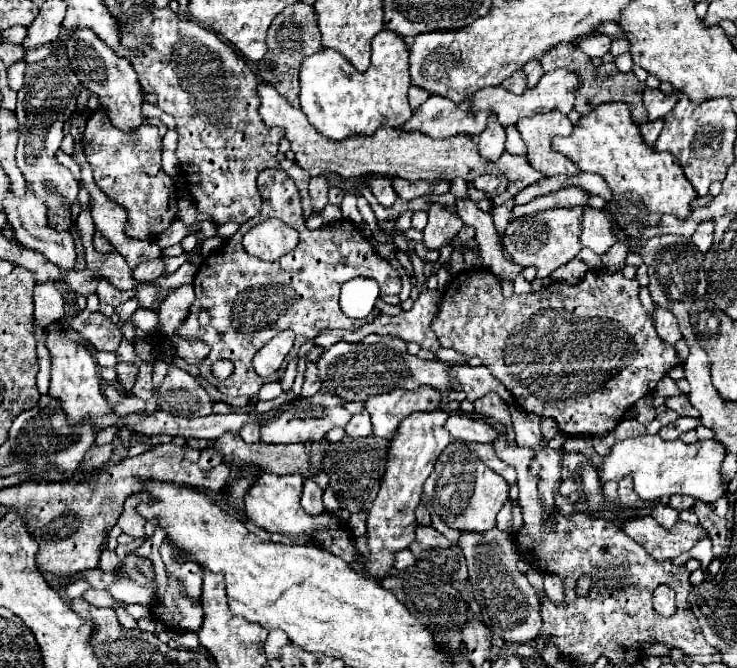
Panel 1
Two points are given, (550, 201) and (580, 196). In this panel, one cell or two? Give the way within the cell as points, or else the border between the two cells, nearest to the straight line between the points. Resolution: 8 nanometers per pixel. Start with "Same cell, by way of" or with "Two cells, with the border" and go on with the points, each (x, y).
Same cell, by way of (565, 196)

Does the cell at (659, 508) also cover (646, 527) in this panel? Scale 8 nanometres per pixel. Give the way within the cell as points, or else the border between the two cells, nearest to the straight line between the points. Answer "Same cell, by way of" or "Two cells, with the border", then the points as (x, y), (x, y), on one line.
Two cells, with the border (651, 515), (663, 528), (666, 528), (667, 530), (670, 530), (672, 527), (675, 527), (676, 523), (679, 523), (679, 520)

